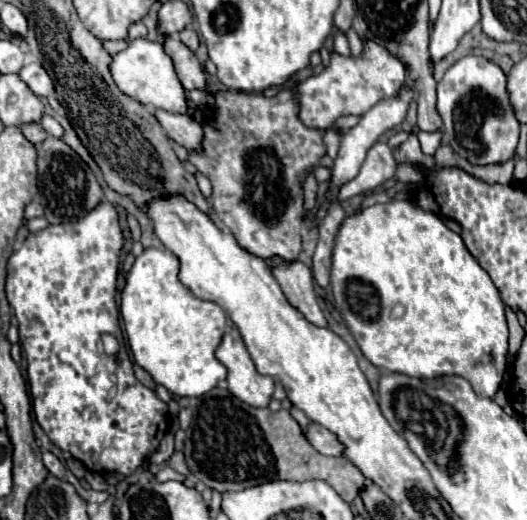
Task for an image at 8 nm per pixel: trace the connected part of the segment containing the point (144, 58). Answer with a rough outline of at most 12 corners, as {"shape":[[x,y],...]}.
{"shape":[[132,41],[112,77],[142,105],[186,113],[160,43]]}

